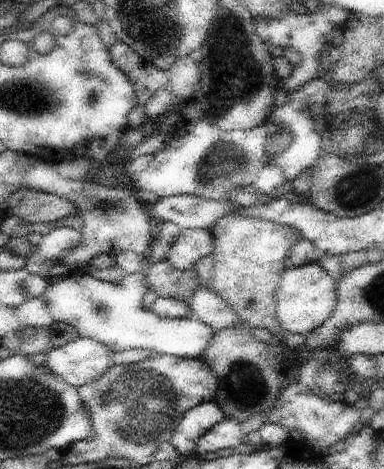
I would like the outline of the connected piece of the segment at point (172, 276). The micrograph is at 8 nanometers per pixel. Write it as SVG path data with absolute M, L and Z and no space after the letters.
M164 259L149 266L145 270L149 288L158 297L166 297L182 301L190 305L196 289L198 289L198 275L196 269L180 271Z

